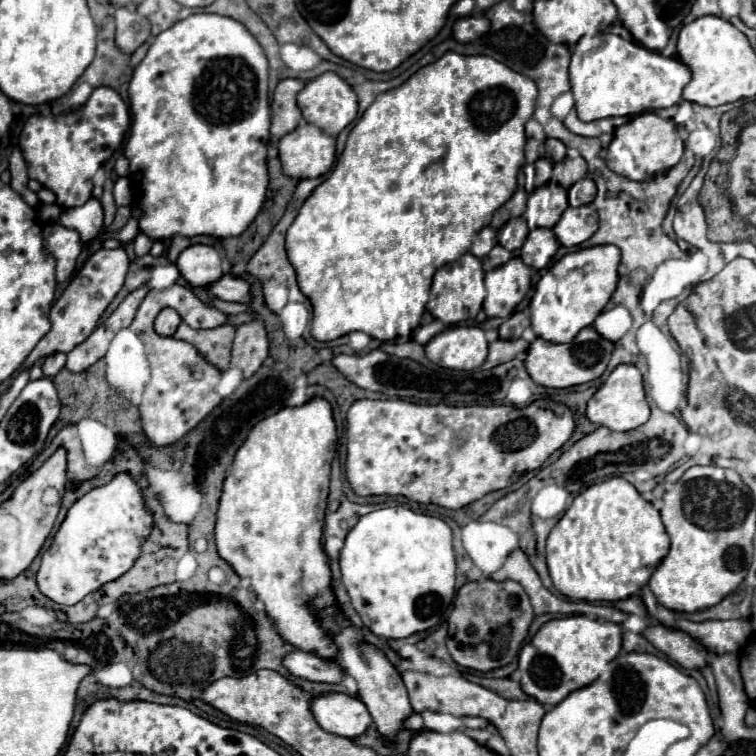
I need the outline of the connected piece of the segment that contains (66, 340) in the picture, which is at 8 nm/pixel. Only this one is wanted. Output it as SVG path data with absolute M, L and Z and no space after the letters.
M101 248L97 250L79 270L79 274L75 274L69 282L69 286L65 288L65 292L61 294L59 300L55 300L51 312L49 312L49 320L51 320L51 332L45 334L45 338L41 338L37 342L37 346L33 348L33 352L29 354L29 358L25 360L25 366L33 366L37 360L55 354L55 352L71 352L75 346L79 346L81 342L85 342L91 332L95 330L101 314L105 312L105 308L111 304L111 300L115 298L115 294L121 290L125 274L129 268L129 258L125 254L123 248L115 248L115 250L107 250Z

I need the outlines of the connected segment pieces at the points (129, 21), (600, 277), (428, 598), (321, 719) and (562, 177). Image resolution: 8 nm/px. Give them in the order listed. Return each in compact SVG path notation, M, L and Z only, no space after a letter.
M117 8L115 24L115 44L123 54L131 56L141 44L151 38L151 22L137 12L129 12L127 8Z
M593 246L565 254L555 262L535 286L531 298L531 326L535 334L549 342L571 342L579 330L593 324L617 288L617 266L621 252L617 246Z
M381 508L359 518L345 538L341 550L341 578L349 592L353 608L359 612L363 624L375 634L387 640L407 638L411 634L437 628L443 622L443 616L453 600L453 574L455 574L455 556L451 556L453 536L449 526L435 516L417 514L409 508Z
M321 694L311 700L311 710L323 730L351 740L359 738L373 722L367 706L347 694Z
M581 156L577 158L565 158L553 166L553 182L561 184L563 188L573 186L573 182L581 180L587 172L587 164Z

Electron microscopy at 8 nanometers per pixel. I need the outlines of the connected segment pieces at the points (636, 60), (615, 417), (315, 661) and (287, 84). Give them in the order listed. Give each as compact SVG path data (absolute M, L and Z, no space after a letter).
M595 34L583 36L575 44L569 64L569 80L577 116L583 122L591 122L679 104L681 90L691 80L691 70L679 58L667 58L633 40L623 40L617 34Z
M621 364L609 374L605 384L593 394L593 398L587 404L587 418L593 424L607 426L613 432L627 432L649 420L649 404L643 390L643 378L637 366Z
M293 650L283 658L283 666L289 670L289 674L311 680L311 682L339 682L343 678L343 668L337 666L337 662L317 658L315 654Z
M287 78L277 84L271 104L271 140L279 140L301 124L303 116L297 106L297 94L305 88L305 84L305 80L297 78Z

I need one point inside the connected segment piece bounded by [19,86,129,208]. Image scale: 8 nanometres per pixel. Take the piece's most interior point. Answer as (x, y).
(63, 152)

